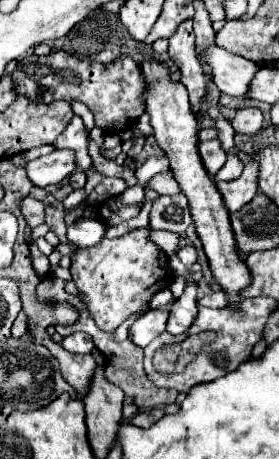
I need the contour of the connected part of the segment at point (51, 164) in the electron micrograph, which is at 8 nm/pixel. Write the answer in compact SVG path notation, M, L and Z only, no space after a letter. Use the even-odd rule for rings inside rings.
M54 150L52 154L40 156L26 164L28 180L38 188L46 188L50 184L60 184L74 170L76 170L74 156L68 150Z

